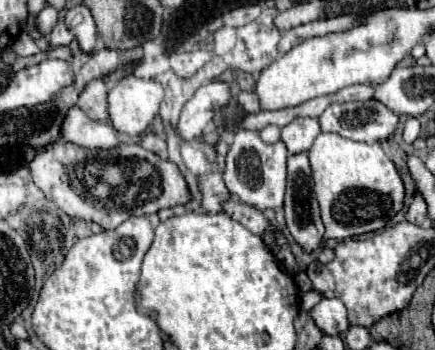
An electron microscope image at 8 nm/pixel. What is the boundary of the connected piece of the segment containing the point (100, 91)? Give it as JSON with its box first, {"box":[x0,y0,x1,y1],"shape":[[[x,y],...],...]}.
{"box":[77,79,109,121],"shape":[[[93,79],[85,85],[85,89],[79,95],[77,107],[81,107],[91,119],[105,121],[109,119],[107,113],[107,85],[103,79]]]}

